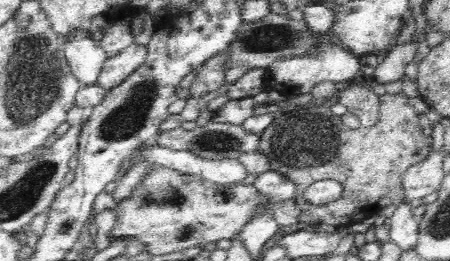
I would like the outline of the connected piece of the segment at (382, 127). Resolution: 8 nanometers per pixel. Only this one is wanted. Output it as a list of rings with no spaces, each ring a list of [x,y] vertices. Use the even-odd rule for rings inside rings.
[[[384,94],[379,97],[379,121],[372,128],[348,129],[343,126],[340,116],[331,112],[329,105],[308,106],[290,109],[288,112],[276,115],[275,120],[260,134],[260,144],[256,151],[268,157],[269,170],[281,174],[295,184],[296,207],[300,209],[300,220],[310,226],[341,227],[360,223],[367,217],[378,213],[382,208],[406,202],[405,190],[402,184],[406,170],[412,165],[424,161],[430,154],[428,144],[422,134],[423,126],[419,124],[419,114],[410,105],[410,98],[400,94]],[[332,179],[344,187],[344,196],[327,207],[310,208],[304,200],[303,192],[307,186],[319,180]]]

